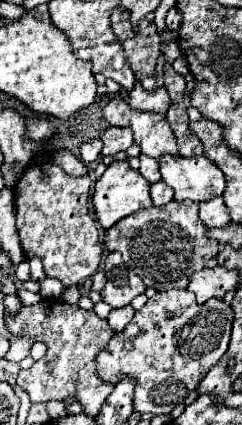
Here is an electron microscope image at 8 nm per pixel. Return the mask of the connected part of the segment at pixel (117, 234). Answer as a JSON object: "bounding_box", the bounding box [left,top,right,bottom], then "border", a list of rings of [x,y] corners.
{"bounding_box":[104,201,218,291],"border":[[[170,201],[164,207],[142,209],[142,211],[136,211],[134,215],[128,215],[122,221],[118,221],[114,227],[110,227],[106,231],[104,245],[108,251],[120,251],[124,257],[124,263],[134,273],[140,275],[140,279],[146,283],[146,287],[154,287],[156,291],[186,289],[190,275],[194,271],[200,271],[206,265],[206,261],[210,261],[212,257],[218,255],[218,241],[208,239],[204,233],[206,233],[206,227],[198,217],[198,203],[196,201],[184,201],[184,203]]]}

